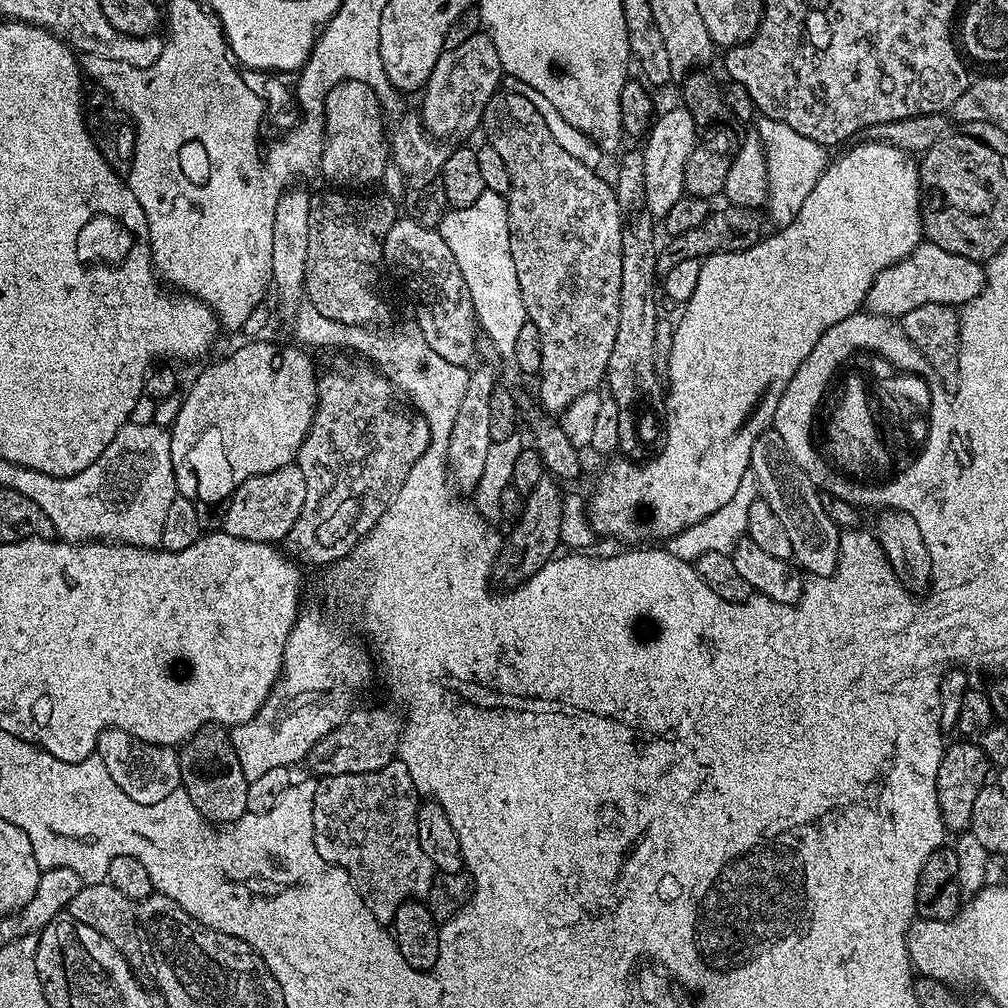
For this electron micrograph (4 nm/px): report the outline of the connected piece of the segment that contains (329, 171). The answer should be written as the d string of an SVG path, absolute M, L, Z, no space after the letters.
M349 79L331 88L325 102L326 139L319 165L320 174L332 183L329 185L342 190L360 190L362 186L383 179L390 162L390 148L386 143L386 124L384 128L382 114L384 107L368 84Z

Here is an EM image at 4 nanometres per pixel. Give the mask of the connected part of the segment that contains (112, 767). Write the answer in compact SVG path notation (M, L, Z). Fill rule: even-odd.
M107 728L98 734L95 755L102 758L102 766L110 770L110 778L118 782L122 794L139 804L162 802L166 794L174 794L174 790L181 787L180 758L175 747L142 742L142 738L134 738L134 734L126 730Z

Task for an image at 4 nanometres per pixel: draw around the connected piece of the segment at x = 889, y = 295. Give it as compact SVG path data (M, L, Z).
M924 242L904 260L883 268L876 275L868 291L866 308L874 316L899 318L930 302L963 306L980 296L985 279L986 272L981 261L958 258L958 254L950 254L938 246Z

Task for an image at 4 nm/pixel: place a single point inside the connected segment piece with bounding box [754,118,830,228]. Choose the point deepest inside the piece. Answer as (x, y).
(793, 162)

